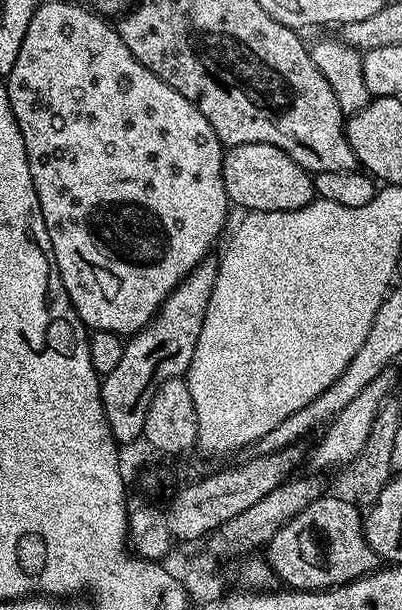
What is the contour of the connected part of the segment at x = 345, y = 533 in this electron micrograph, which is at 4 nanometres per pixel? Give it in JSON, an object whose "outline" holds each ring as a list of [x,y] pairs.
{"outline":[[[330,493],[323,494],[322,498],[312,501],[308,509],[296,513],[296,517],[285,523],[265,545],[264,558],[270,564],[271,572],[277,578],[279,575],[286,582],[283,584],[287,588],[295,591],[328,591],[331,587],[361,579],[379,566],[378,554],[370,548],[366,540],[363,512],[349,498],[346,499],[337,499]]]}

